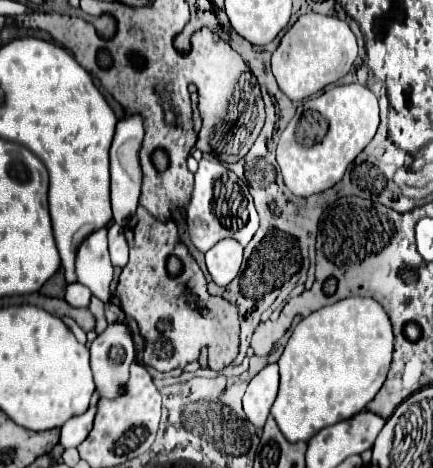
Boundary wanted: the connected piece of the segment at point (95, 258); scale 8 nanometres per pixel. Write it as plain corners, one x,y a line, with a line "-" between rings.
99,229
91,233
75,257
75,273
77,281
87,285
97,299
109,301
109,283
113,277
113,265
109,261
107,251
107,229

